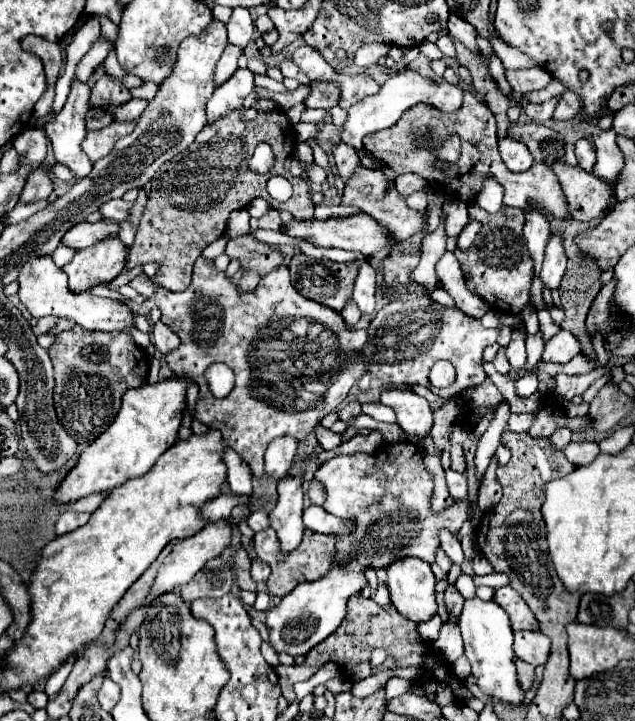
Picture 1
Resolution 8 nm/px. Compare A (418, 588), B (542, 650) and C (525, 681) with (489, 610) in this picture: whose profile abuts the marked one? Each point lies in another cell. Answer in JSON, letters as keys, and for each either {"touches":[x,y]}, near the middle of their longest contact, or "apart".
{"A":"apart","B":{"touches":[512,644]},"C":{"touches":[516,675]}}

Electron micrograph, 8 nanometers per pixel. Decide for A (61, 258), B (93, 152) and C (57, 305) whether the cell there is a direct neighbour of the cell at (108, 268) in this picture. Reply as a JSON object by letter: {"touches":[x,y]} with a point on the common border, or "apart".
{"A":{"touches":[70,260]},"B":"apart","C":{"touches":[69,285]}}

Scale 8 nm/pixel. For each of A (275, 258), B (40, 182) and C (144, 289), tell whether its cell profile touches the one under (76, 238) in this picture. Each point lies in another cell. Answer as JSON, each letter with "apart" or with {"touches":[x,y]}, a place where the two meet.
{"A":"apart","B":"apart","C":"apart"}

